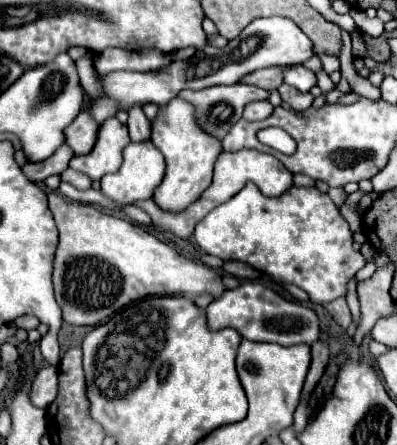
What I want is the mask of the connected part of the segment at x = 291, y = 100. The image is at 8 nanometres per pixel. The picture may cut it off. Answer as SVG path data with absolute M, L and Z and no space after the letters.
M280 85L280 97L282 97L282 101L290 107L290 109L294 109L294 111L304 111L304 109L308 109L310 105L312 105L312 101L314 101L314 97L310 95L310 93L300 93L296 87L290 87L290 85Z

